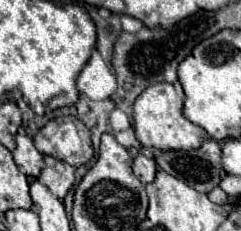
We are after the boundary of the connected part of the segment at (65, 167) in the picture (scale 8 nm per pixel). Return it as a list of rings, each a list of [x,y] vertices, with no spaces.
[[[44,156],[46,158],[46,166],[44,170],[40,172],[40,182],[44,186],[48,186],[48,190],[64,200],[64,196],[68,194],[68,190],[74,186],[74,166],[62,162],[62,160],[56,160],[52,156]]]

